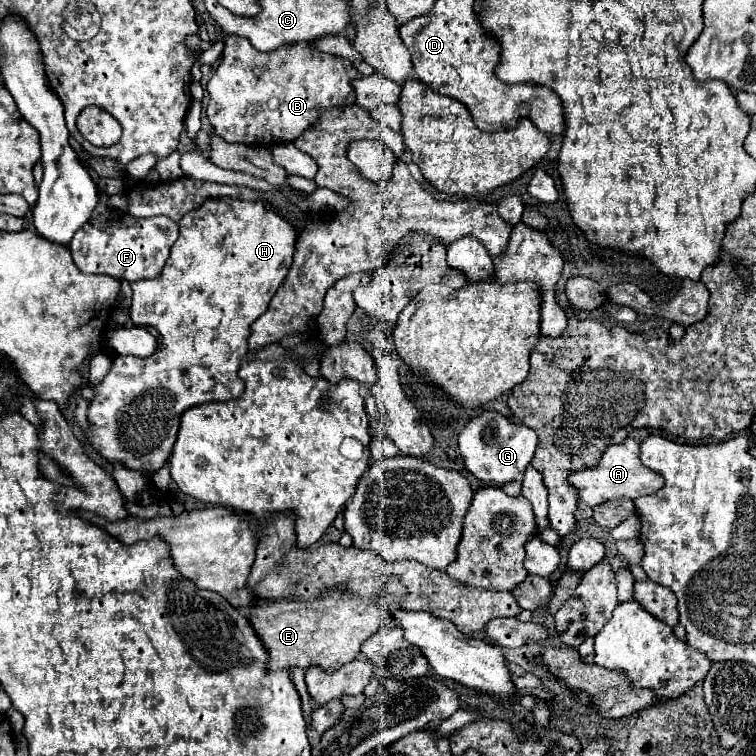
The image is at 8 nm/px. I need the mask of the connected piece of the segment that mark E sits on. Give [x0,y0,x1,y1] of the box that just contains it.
[247,579,405,673]

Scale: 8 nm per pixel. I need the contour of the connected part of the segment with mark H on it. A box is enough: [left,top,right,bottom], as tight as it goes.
[87,199,297,473]

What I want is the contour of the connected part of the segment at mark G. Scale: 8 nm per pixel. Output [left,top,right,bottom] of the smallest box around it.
[459,411,537,487]

